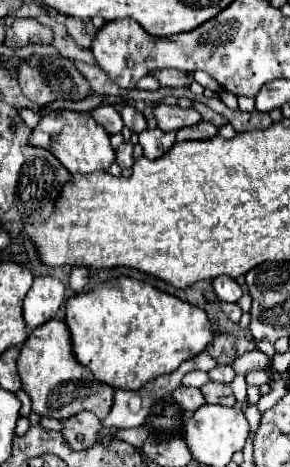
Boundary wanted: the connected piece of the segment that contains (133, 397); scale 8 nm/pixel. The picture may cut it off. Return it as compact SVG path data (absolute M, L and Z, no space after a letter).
M200 353L200 355L192 357L192 359L188 359L186 363L182 363L176 371L172 371L172 373L168 373L168 375L164 375L164 377L158 377L156 381L148 383L142 391L116 389L112 411L110 411L110 415L108 415L106 419L102 419L102 425L104 425L104 427L114 427L114 429L118 429L118 431L144 425L146 419L148 419L148 415L150 415L150 411L152 411L152 405L156 405L156 403L160 403L164 397L168 397L168 395L170 395L170 393L180 385L180 379L182 379L186 373L196 371L196 369L198 369L198 371L210 371L210 369L216 367L216 365L218 365L218 363L212 361L212 357L208 357L208 353Z

